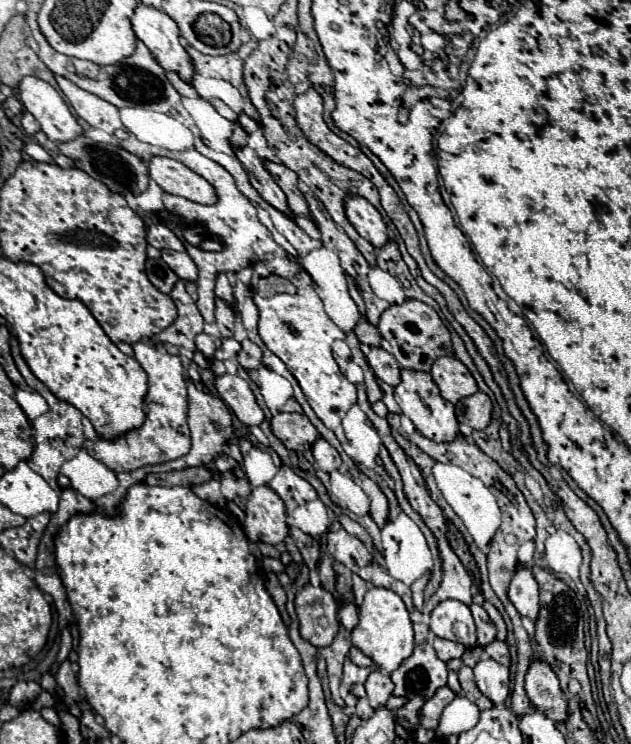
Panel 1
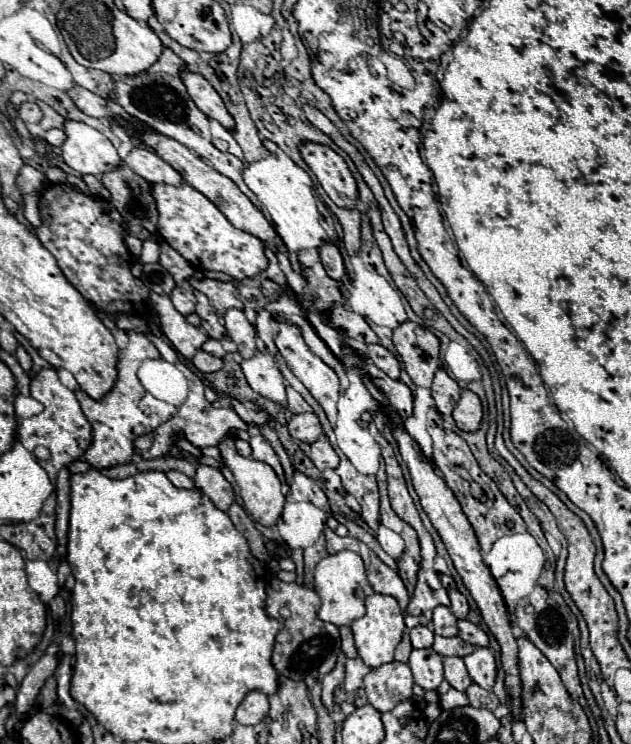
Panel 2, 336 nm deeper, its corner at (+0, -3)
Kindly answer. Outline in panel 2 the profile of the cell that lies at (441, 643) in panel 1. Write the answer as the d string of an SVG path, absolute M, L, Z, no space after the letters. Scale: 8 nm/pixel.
M436 635L432 649L442 655L442 657L466 657L468 653L474 651L474 647L460 637L440 637Z

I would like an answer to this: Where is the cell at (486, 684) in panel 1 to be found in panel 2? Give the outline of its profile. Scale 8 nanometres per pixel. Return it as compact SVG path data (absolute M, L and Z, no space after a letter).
M476 647L474 653L464 657L464 663L466 663L468 673L470 673L470 677L476 685L480 685L482 689L492 689L494 687L498 671L496 671L496 659L490 653L490 649Z

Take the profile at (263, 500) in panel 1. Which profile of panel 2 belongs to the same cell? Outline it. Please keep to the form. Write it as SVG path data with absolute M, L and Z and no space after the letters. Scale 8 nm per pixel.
M226 437L220 445L220 455L222 459L226 461L228 469L234 473L234 479L240 487L240 497L244 501L244 507L252 513L252 519L264 527L274 527L276 521L280 519L280 513L282 513L282 507L284 507L284 493L282 493L282 487L280 487L280 481L274 473L274 469L266 463L260 463L252 457L242 457L238 455L236 447L234 447L234 439L232 437Z

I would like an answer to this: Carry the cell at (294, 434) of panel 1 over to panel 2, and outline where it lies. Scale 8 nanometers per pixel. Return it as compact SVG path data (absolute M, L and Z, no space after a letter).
M300 413L292 415L292 419L288 421L288 431L302 443L314 443L322 433L322 425L314 413Z

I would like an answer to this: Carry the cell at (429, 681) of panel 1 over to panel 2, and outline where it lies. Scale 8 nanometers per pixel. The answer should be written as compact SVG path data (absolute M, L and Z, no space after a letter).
M414 627L410 631L410 641L414 649L428 649L434 643L434 633L428 627Z

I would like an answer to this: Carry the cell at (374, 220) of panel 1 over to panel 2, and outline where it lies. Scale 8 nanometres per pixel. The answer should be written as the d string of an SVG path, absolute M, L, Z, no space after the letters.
M306 141L302 147L302 157L318 177L326 195L342 209L356 209L356 179L352 177L344 159L330 147Z

